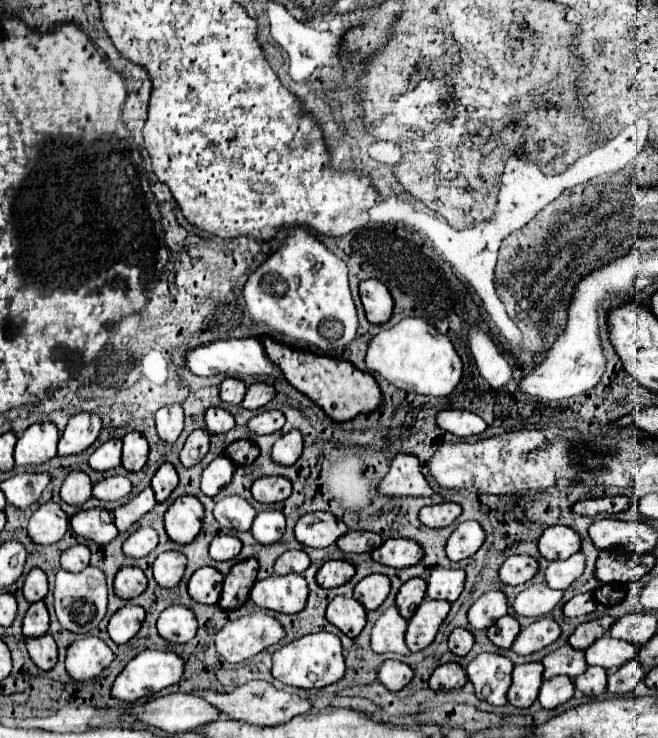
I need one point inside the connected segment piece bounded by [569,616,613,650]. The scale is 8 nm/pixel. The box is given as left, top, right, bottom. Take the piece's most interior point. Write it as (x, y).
(585, 634)

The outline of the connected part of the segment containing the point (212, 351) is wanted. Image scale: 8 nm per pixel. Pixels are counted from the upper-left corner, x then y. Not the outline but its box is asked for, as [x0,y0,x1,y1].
[185,338,285,380]

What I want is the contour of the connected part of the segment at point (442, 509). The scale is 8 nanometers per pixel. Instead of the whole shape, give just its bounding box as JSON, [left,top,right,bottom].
[419,502,461,528]

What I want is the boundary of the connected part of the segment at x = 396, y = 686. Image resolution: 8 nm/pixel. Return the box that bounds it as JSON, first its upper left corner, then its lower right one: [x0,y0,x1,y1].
[377,660,413,690]

